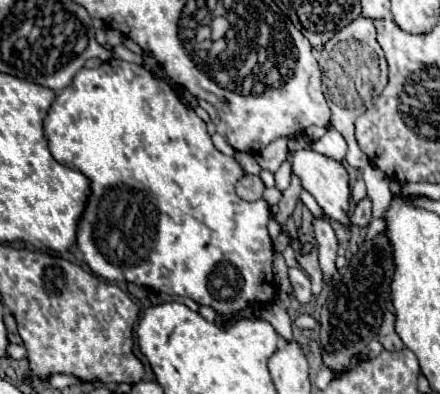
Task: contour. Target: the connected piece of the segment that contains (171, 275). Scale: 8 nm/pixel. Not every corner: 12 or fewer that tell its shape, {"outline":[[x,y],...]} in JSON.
{"outline":[[139,64],[45,120],[93,274],[273,302],[269,204]]}

